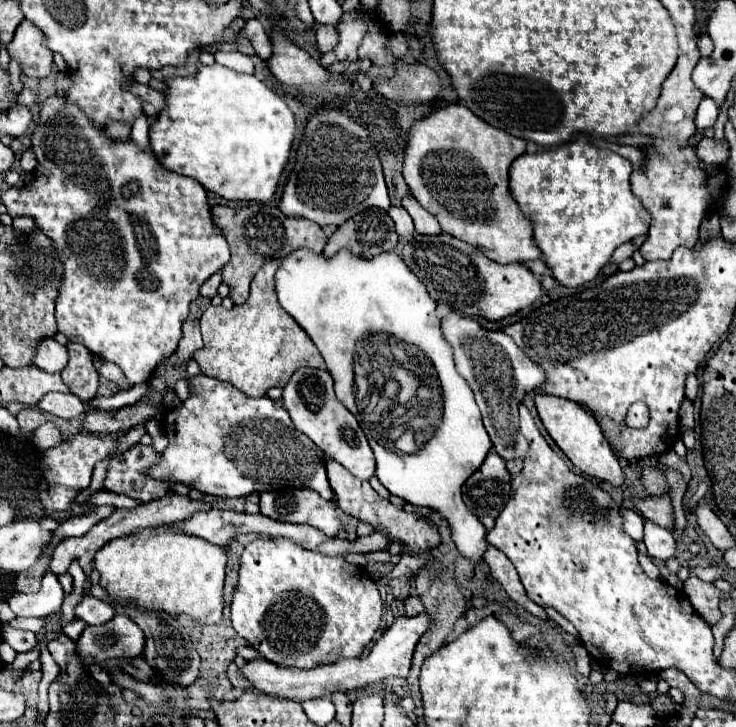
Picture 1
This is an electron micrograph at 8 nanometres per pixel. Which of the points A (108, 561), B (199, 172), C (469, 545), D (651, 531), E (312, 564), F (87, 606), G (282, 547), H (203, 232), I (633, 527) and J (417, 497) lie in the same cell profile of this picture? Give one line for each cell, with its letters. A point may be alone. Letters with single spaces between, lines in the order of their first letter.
A
B
C J
D
E G
F
H
I

